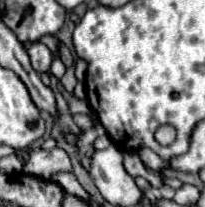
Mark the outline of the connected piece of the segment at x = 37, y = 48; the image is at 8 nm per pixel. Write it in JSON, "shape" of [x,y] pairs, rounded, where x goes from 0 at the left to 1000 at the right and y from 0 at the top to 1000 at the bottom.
{"shape":[[[161,208],[141,237],[141,285],[151,285],[151,314],[180,353],[239,353],[239,324],[249,324],[249,295],[259,295],[259,256],[229,237],[229,217],[210,208]]]}

